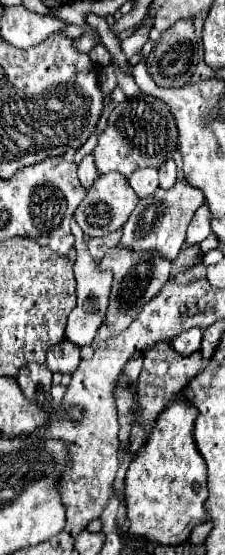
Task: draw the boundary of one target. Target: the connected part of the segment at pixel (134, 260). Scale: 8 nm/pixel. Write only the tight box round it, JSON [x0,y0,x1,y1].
[99,245,171,335]

